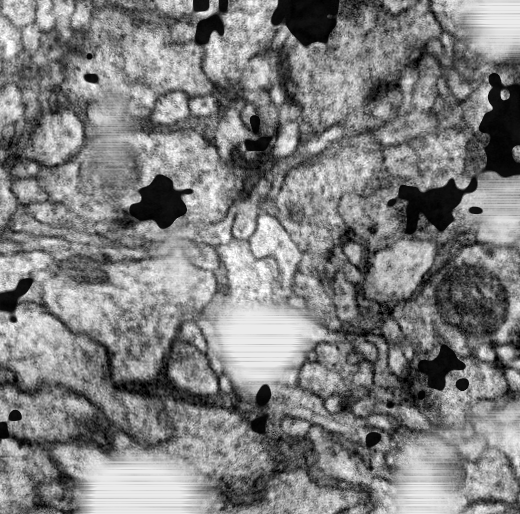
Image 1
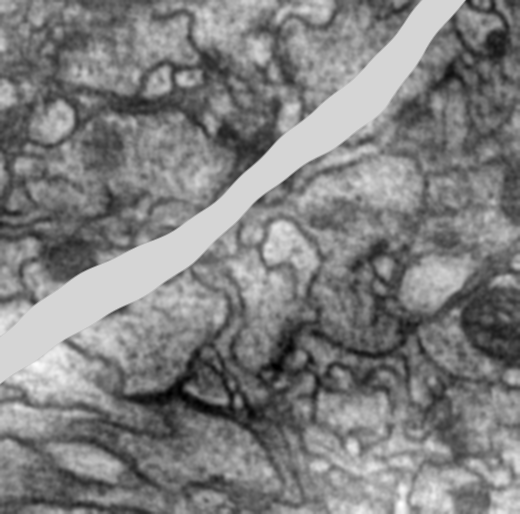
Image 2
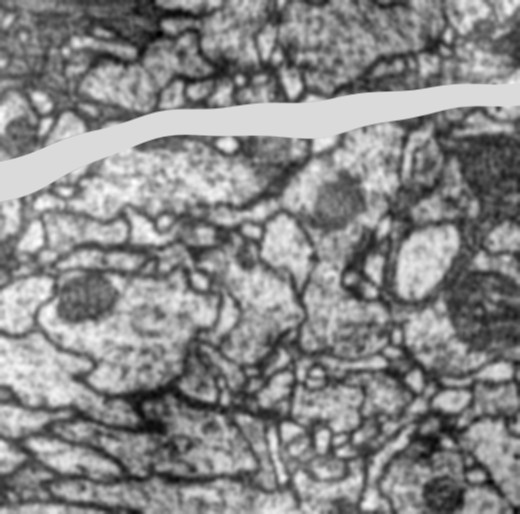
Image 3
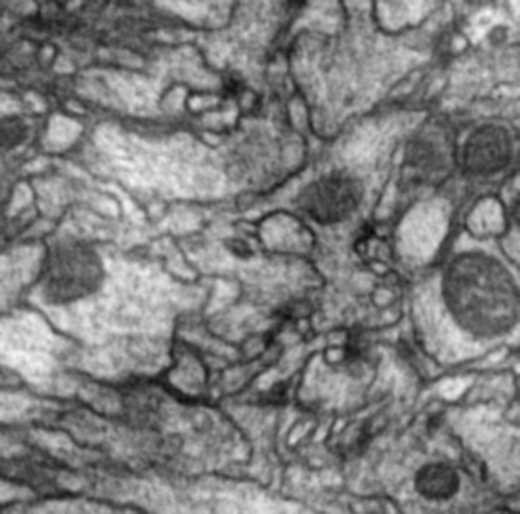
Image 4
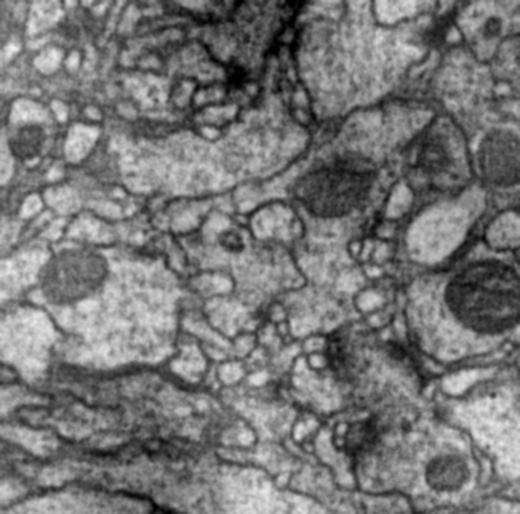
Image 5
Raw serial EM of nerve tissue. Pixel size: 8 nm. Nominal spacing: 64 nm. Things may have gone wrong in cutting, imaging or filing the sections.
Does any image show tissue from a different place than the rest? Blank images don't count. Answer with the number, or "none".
none

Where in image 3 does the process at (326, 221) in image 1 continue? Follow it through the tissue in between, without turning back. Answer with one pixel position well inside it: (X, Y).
(340, 203)

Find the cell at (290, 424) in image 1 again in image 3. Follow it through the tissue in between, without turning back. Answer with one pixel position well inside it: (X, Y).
(299, 446)

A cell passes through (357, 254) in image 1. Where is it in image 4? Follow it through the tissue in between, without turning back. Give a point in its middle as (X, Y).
(385, 256)

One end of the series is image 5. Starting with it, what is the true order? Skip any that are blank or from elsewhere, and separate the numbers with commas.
5, 4, 3, 2, 1

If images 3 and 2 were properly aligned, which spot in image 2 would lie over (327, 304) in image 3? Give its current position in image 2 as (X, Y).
(340, 296)

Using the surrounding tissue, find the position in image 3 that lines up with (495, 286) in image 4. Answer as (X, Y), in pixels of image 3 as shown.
(507, 301)

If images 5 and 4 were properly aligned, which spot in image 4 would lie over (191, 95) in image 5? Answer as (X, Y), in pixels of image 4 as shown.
(186, 99)

